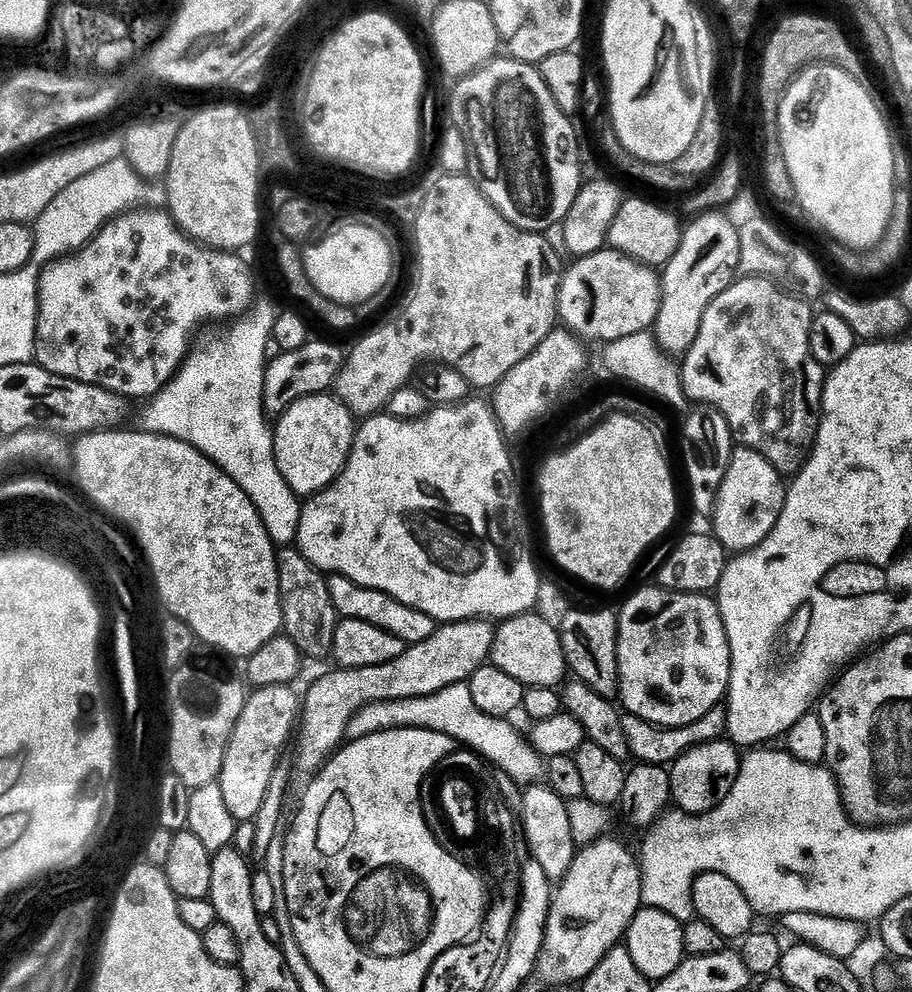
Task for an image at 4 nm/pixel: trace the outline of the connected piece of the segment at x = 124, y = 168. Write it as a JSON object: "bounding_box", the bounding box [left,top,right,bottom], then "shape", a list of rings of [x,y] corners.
{"bounding_box":[32,157,148,262],"shape":[[[123,157],[76,180],[66,190],[62,190],[52,200],[50,206],[36,218],[32,228],[32,236],[36,243],[33,259],[39,262],[40,259],[50,255],[60,258],[66,252],[80,251],[110,222],[139,207],[142,198],[148,194],[146,188],[148,188],[147,183]]]}

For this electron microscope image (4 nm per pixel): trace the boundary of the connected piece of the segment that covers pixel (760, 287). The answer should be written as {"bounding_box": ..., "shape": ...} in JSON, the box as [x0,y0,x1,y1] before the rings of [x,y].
{"bounding_box":[682,275,826,478],"shape":[[[745,275],[743,278],[737,278],[732,281],[726,290],[722,290],[722,294],[718,294],[718,298],[714,298],[714,302],[710,302],[710,306],[706,310],[706,314],[702,318],[702,326],[698,332],[698,338],[694,342],[687,356],[683,359],[682,364],[682,383],[684,385],[684,394],[689,401],[695,402],[697,405],[708,405],[716,408],[726,418],[726,422],[732,428],[732,435],[745,448],[752,448],[758,454],[762,454],[762,458],[766,458],[779,470],[780,475],[785,478],[795,477],[797,472],[801,472],[804,465],[808,463],[808,457],[812,454],[812,449],[816,446],[816,435],[820,429],[820,421],[822,419],[822,401],[824,399],[824,381],[826,379],[825,365],[820,364],[816,360],[815,354],[811,348],[812,323],[814,321],[814,311],[807,299],[799,300],[796,296],[791,296],[788,292],[783,292],[776,284],[763,275]]]}

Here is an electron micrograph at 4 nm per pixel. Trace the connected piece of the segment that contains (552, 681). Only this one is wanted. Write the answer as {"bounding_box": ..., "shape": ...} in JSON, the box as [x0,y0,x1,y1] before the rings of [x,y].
{"bounding_box":[490,615,569,688],"shape":[[[536,615],[515,616],[512,620],[503,621],[496,628],[496,637],[492,643],[490,662],[498,670],[506,670],[506,674],[510,674],[510,678],[518,678],[518,682],[522,682],[527,687],[556,688],[565,683],[564,672],[566,676],[569,671],[569,666],[562,650],[560,633],[555,623],[551,624],[550,621],[543,620],[542,617]]]}

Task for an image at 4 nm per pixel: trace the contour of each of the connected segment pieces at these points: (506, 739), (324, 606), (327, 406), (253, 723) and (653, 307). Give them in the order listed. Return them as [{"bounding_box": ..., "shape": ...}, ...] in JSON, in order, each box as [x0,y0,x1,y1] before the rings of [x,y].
[{"bounding_box":[350,683,546,786],"shape":[[[467,683],[455,684],[438,694],[423,696],[418,699],[395,700],[394,702],[370,704],[361,709],[352,721],[350,729],[353,737],[369,736],[375,732],[385,732],[391,728],[429,728],[446,734],[457,745],[479,754],[489,765],[501,768],[520,786],[531,786],[541,779],[546,772],[546,760],[539,752],[533,750],[527,739],[520,737],[518,729],[507,719],[499,720],[490,714],[482,714],[474,706]]]},{"bounding_box":[276,546,338,660],"shape":[[[284,546],[276,553],[278,578],[280,579],[280,601],[284,614],[283,631],[295,642],[305,657],[320,660],[332,656],[334,634],[338,613],[330,598],[328,576],[307,560],[299,547]]]},{"bounding_box":[272,394,358,498],"shape":[[[321,394],[289,404],[277,420],[272,438],[276,465],[292,491],[301,498],[312,498],[331,488],[343,475],[356,441],[358,424],[352,411],[335,395]]]},{"bounding_box":[218,686,302,822],"shape":[[[282,686],[257,688],[245,699],[244,709],[228,743],[218,781],[222,798],[226,798],[226,808],[237,822],[255,821],[258,810],[262,810],[264,799],[274,787],[272,779],[276,776],[280,755],[288,739],[291,736],[293,739],[302,711],[301,697],[295,696],[292,691],[291,687]]]},{"bounding_box":[557,248,663,344],"shape":[[[609,248],[581,256],[572,264],[561,277],[557,311],[561,323],[583,343],[609,344],[649,331],[655,325],[663,285],[651,267]]]}]

